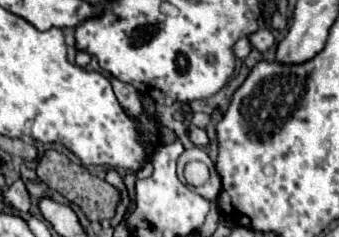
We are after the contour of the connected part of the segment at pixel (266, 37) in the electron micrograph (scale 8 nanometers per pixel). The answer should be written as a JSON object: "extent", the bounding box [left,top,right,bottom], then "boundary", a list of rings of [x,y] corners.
{"extent":[249,30,275,52],"boundary":[[[259,30],[259,32],[251,34],[251,36],[249,36],[249,40],[251,40],[253,48],[257,48],[259,52],[265,52],[265,50],[269,50],[269,48],[275,44],[273,34],[271,34],[269,30]]]}

